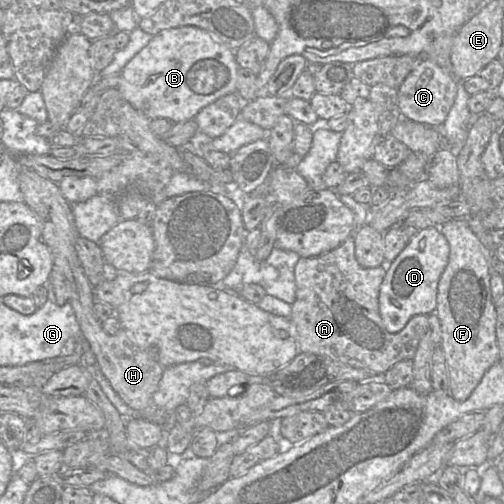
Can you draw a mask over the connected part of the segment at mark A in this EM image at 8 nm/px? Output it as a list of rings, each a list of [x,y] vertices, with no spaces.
[[[353,236],[348,237],[341,245],[329,252],[299,258],[294,268],[296,299],[292,304],[289,319],[295,326],[301,353],[325,356],[381,376],[397,362],[413,360],[421,338],[428,331],[428,315],[413,316],[397,333],[386,330],[379,312],[379,290],[387,272],[386,264],[375,268],[362,267],[355,257]]]

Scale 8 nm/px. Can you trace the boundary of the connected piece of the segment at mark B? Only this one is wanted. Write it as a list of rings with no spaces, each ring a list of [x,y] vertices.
[[[195,26],[166,29],[154,35],[150,42],[139,51],[120,72],[116,89],[135,109],[150,120],[165,118],[172,123],[195,119],[201,109],[237,90],[240,66],[235,50],[214,39],[207,31]]]

